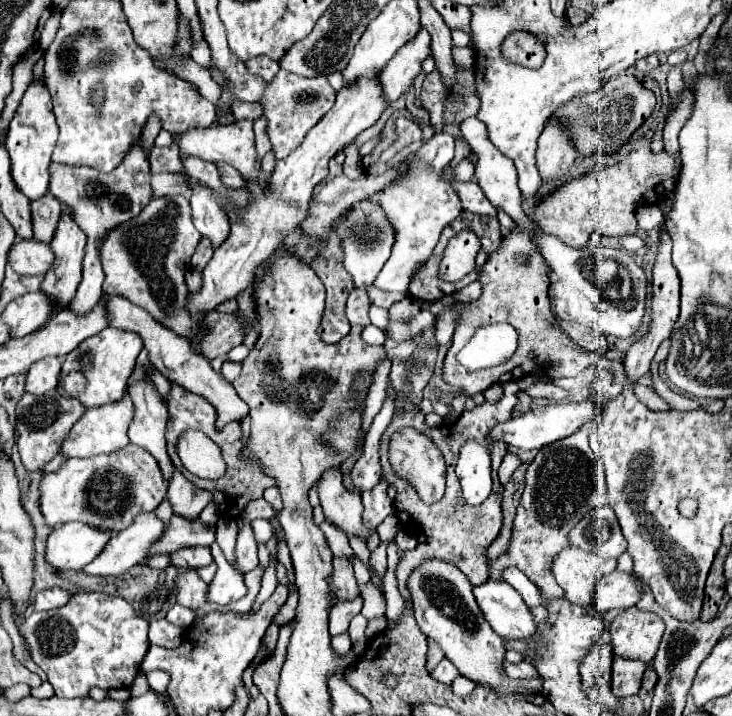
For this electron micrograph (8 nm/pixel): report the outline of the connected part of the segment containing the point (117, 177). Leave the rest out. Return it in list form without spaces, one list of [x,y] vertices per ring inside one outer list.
[[[140,142],[132,146],[124,162],[112,170],[110,174],[98,172],[88,166],[64,166],[64,164],[50,164],[50,192],[66,206],[72,208],[72,214],[78,222],[78,226],[86,232],[88,244],[86,244],[86,256],[82,262],[82,282],[76,290],[76,298],[70,302],[70,310],[84,314],[90,312],[92,306],[98,302],[102,294],[102,282],[104,282],[104,272],[102,272],[102,262],[100,262],[100,246],[104,238],[122,222],[134,218],[140,214],[140,210],[150,202],[150,166],[148,166],[148,156],[140,148]]]

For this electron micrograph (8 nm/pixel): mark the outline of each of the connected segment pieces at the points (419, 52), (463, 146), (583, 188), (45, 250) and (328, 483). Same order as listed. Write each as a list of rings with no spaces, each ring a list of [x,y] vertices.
[[[420,28],[416,38],[408,40],[388,62],[388,66],[382,70],[382,88],[386,92],[388,104],[394,102],[402,92],[408,90],[408,86],[414,82],[414,78],[422,72],[422,60],[430,56],[430,34],[428,30]]]
[[[456,138],[456,156],[454,156],[454,160],[450,162],[450,166],[456,166],[456,164],[460,164],[462,160],[466,160],[468,154],[470,154],[470,146],[468,146],[462,138]]]
[[[646,138],[638,140],[634,144],[634,148],[630,150],[628,158],[622,160],[622,164],[616,164],[616,166],[610,166],[610,168],[596,168],[590,176],[570,180],[566,186],[562,186],[552,196],[548,196],[546,200],[540,200],[538,206],[536,206],[536,212],[534,212],[534,222],[538,224],[538,228],[542,232],[558,236],[564,244],[568,244],[572,248],[584,248],[586,242],[588,242],[590,232],[596,232],[596,230],[602,232],[602,236],[628,236],[628,234],[634,234],[638,230],[638,224],[636,224],[636,218],[634,218],[636,206],[640,202],[654,204],[654,202],[648,200],[648,192],[650,192],[650,188],[660,186],[662,182],[664,182],[664,186],[668,186],[668,194],[674,190],[676,180],[678,180],[676,164],[678,162],[672,156],[668,156],[666,152],[660,152],[658,156],[654,156],[652,150],[650,150],[650,142]]]
[[[16,240],[14,246],[8,252],[8,262],[18,274],[26,276],[44,276],[52,262],[54,254],[50,244],[40,242],[40,240]]]
[[[326,470],[320,478],[318,486],[320,500],[324,502],[324,518],[334,524],[338,530],[342,530],[348,538],[358,536],[364,542],[368,542],[372,530],[362,520],[362,500],[358,494],[348,492],[342,486],[342,474],[338,470]]]

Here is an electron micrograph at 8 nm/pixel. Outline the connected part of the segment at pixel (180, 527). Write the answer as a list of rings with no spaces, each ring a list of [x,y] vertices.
[[[172,516],[162,538],[150,548],[148,556],[168,554],[186,546],[212,546],[214,544],[214,526],[204,526],[200,518],[180,518]]]

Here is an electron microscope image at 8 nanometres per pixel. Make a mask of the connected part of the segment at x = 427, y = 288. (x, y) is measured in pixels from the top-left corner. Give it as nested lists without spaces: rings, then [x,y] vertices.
[[[442,232],[442,240],[438,242],[438,246],[434,248],[432,256],[428,262],[424,262],[418,272],[412,276],[412,282],[408,286],[408,294],[416,300],[434,300],[434,292],[432,290],[440,290],[444,296],[456,292],[460,286],[458,284],[450,284],[450,282],[442,282],[442,280],[430,280],[432,274],[438,272],[438,266],[436,266],[436,250],[442,250],[444,248],[444,238],[450,236],[450,232]]]

